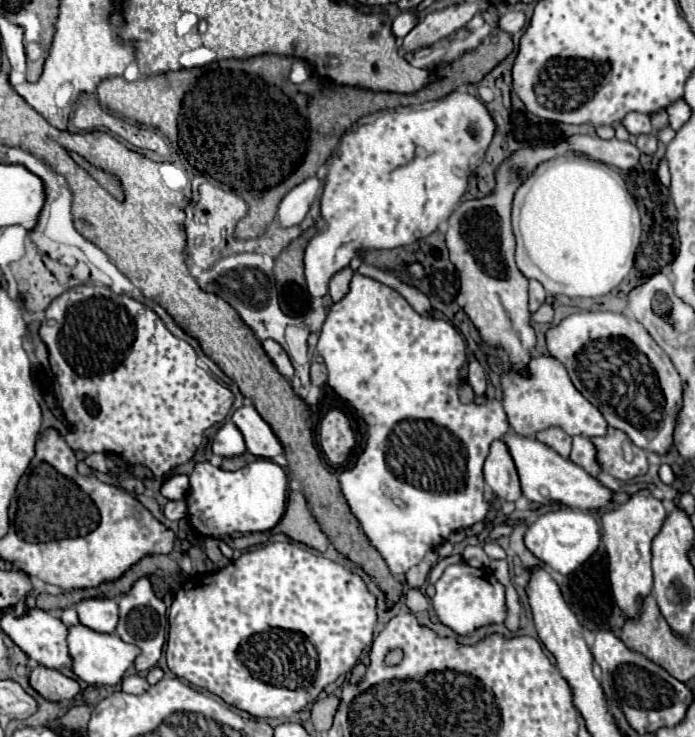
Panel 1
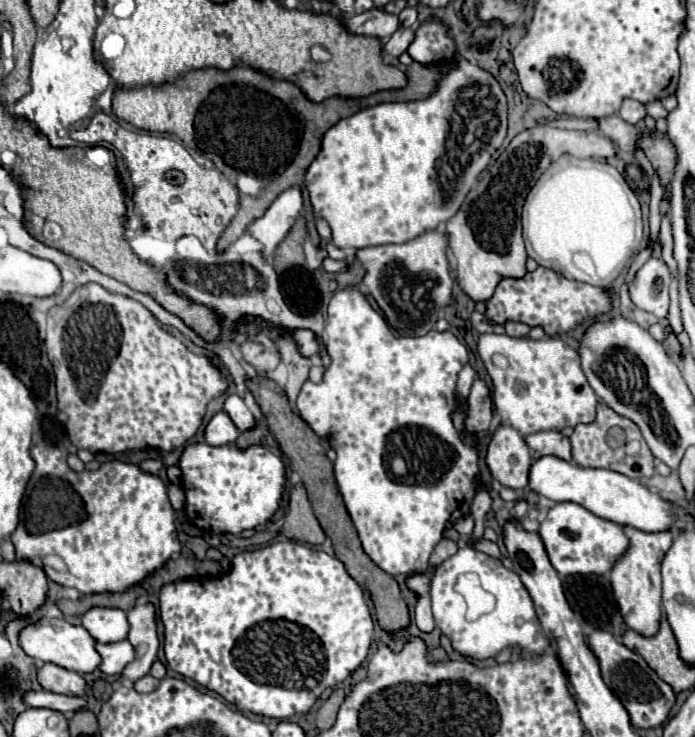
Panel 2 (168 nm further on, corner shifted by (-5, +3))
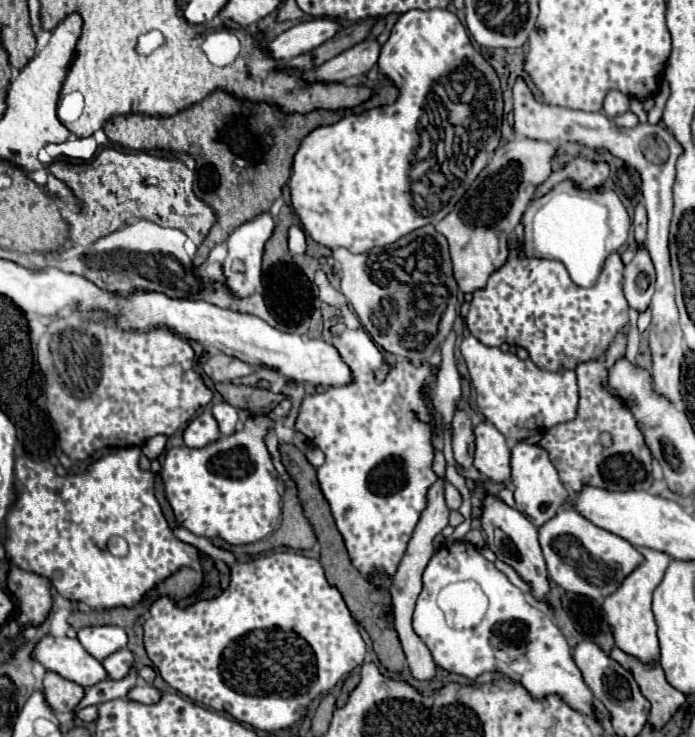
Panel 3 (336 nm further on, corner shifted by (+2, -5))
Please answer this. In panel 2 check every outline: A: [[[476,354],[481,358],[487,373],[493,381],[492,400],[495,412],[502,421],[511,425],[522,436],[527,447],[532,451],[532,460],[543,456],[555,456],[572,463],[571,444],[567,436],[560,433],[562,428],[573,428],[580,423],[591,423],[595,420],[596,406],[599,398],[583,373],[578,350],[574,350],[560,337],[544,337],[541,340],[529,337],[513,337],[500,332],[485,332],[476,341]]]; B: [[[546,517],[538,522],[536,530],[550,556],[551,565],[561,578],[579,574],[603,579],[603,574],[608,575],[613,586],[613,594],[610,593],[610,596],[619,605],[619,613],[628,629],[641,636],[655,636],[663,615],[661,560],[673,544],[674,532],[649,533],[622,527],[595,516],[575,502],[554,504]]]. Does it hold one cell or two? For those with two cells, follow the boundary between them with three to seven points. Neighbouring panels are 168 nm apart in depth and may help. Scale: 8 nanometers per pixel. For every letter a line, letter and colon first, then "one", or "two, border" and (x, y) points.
A: two, border (559, 431), (557, 429), (548, 429), (524, 436)
B: two, border (624, 527), (623, 531), (629, 540), (628, 547), (614, 563), (608, 574)

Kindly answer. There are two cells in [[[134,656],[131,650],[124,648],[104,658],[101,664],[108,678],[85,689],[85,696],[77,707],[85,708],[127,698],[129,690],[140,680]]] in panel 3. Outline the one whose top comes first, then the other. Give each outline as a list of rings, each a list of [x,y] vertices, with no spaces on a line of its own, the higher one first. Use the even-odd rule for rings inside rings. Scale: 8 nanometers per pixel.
[[[124,648],[104,658],[101,664],[107,672],[107,677],[112,680],[124,678],[132,666],[136,664],[134,656],[131,650]]]
[[[135,664],[124,678],[118,680],[107,678],[94,684],[91,688],[85,689],[85,696],[77,707],[85,708],[100,705],[110,700],[127,698],[129,690],[134,688],[134,685],[137,685],[139,680],[137,665]]]

